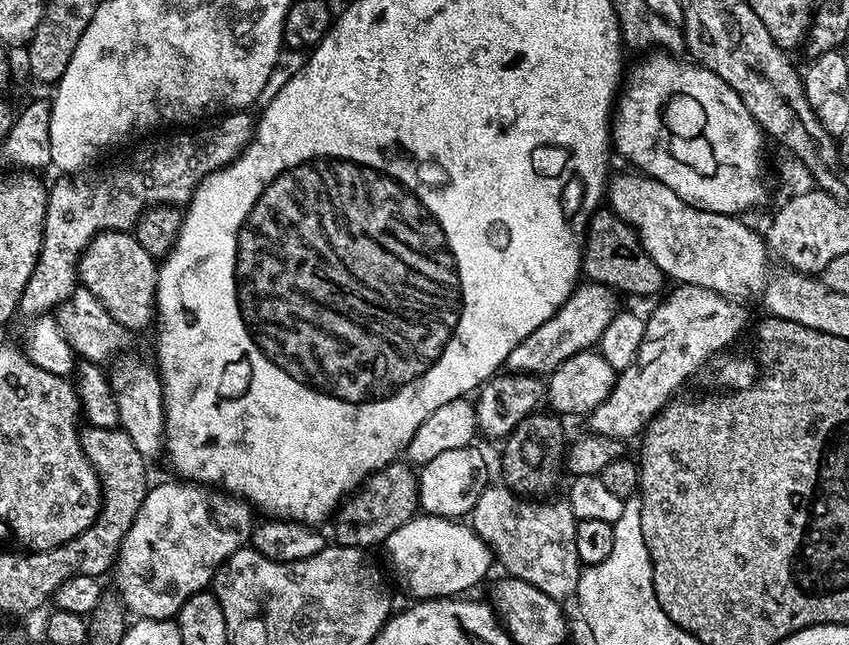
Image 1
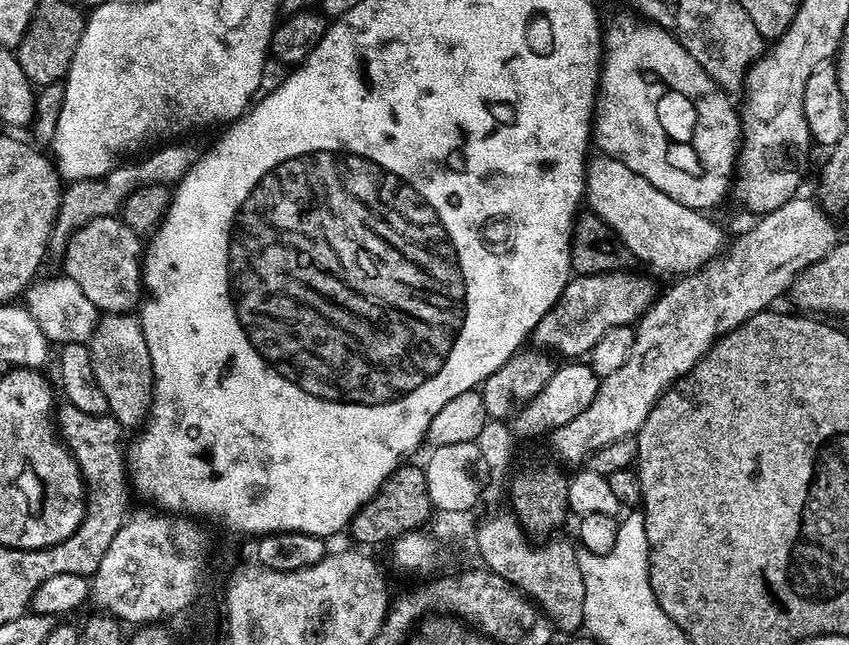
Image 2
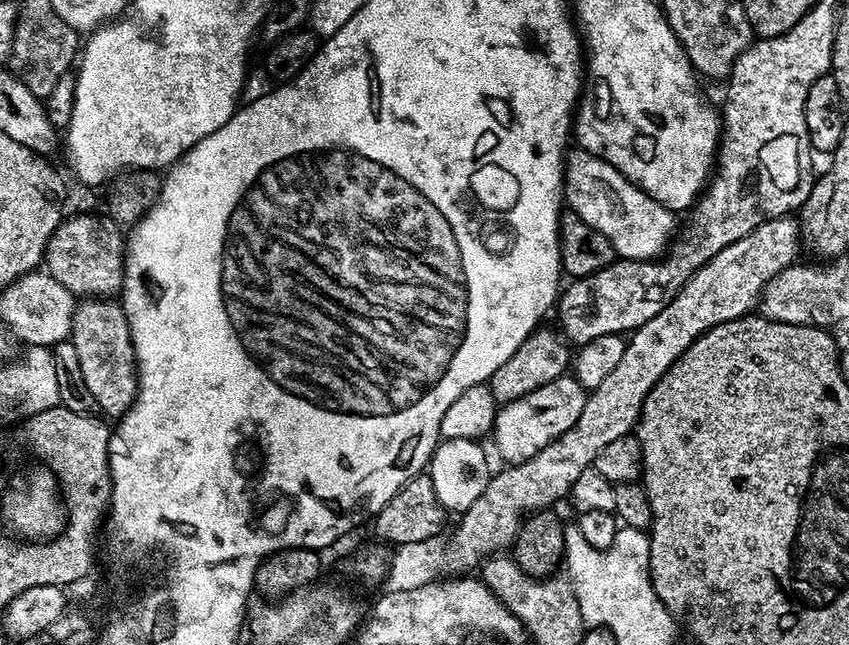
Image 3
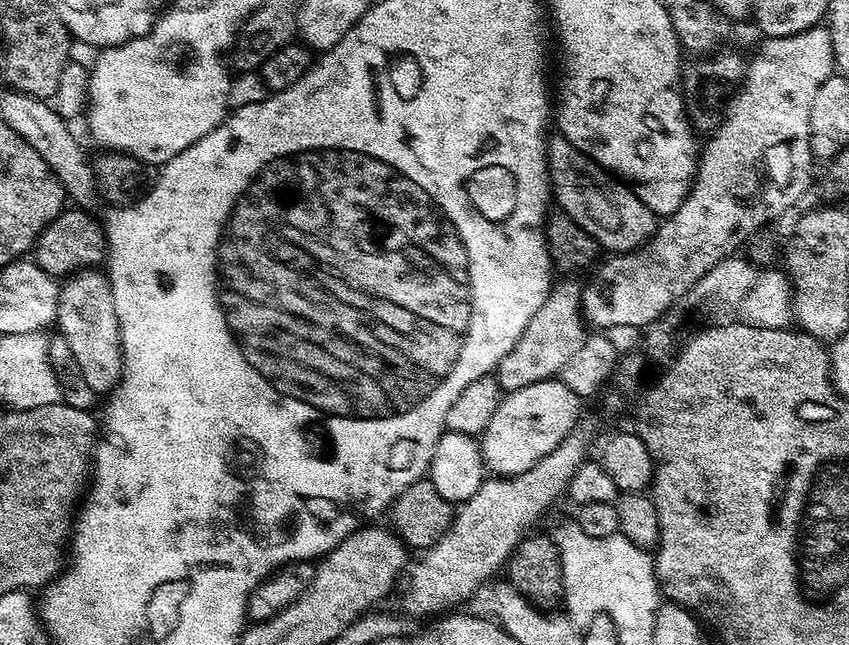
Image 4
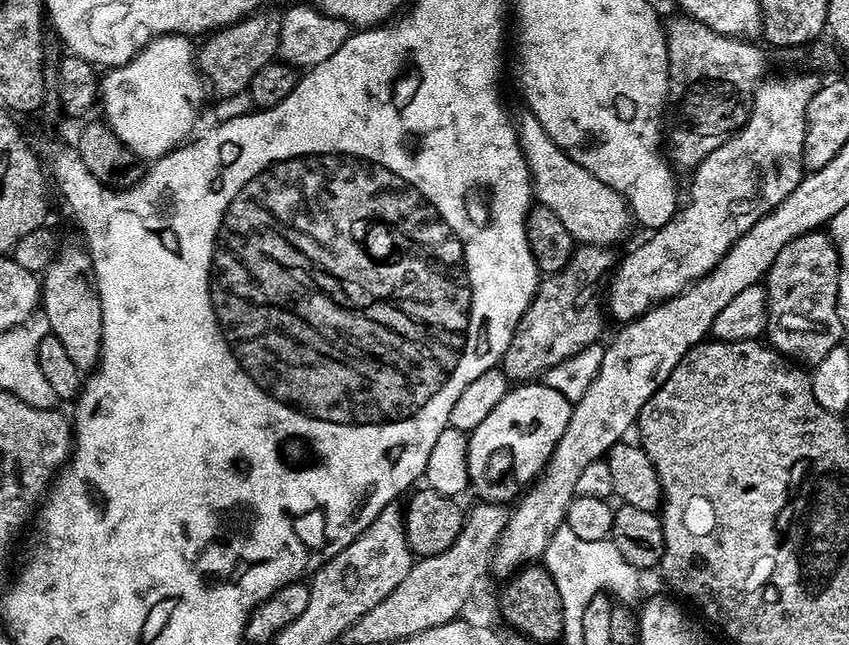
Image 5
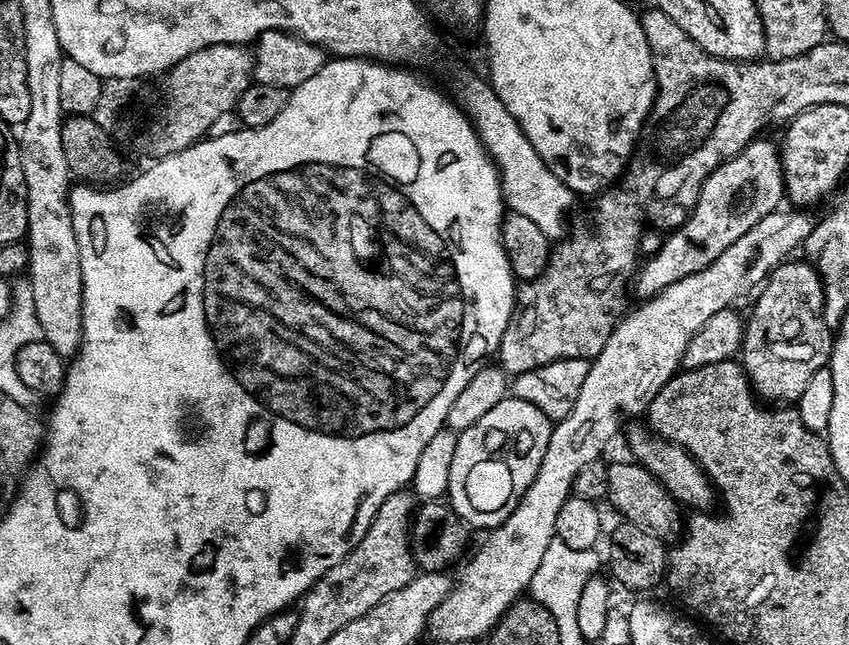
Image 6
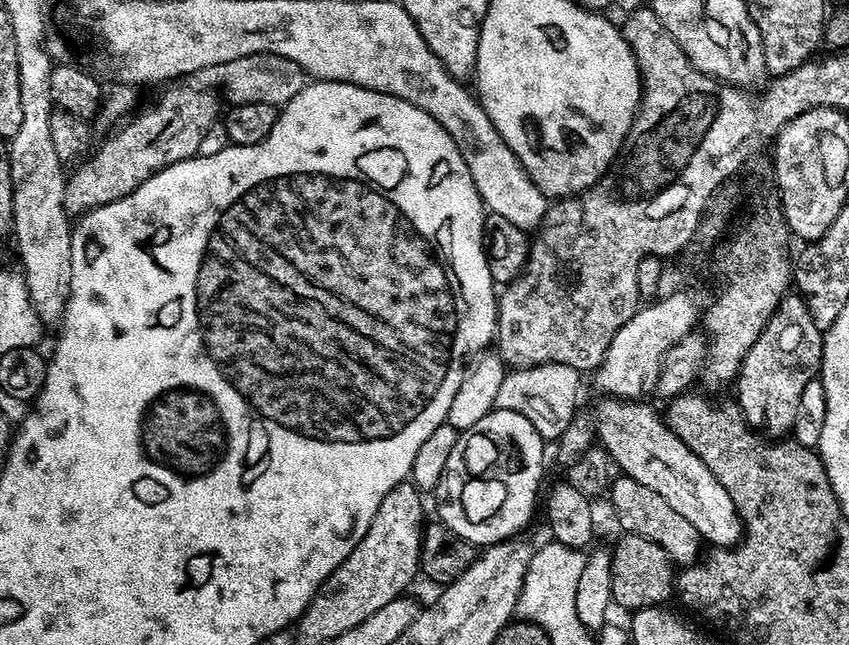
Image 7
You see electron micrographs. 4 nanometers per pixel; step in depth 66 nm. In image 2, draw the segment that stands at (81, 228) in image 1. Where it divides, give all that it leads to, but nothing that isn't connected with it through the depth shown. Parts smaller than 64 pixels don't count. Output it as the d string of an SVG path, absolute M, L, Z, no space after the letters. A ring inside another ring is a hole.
M172 144L161 152L153 154L149 160L140 160L137 164L125 163L117 166L99 180L73 180L63 189L60 197L60 209L56 215L56 224L52 227L51 243L64 246L73 234L92 219L103 216L116 216L123 209L124 199L146 184L175 185L188 173L189 168L196 163L197 153L192 153L184 144Z

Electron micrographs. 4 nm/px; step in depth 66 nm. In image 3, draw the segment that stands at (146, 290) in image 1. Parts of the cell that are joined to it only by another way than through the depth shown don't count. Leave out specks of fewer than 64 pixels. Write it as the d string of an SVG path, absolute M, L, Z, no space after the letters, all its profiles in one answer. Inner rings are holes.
M107 213L69 215L55 228L47 243L44 266L48 274L76 296L108 298L117 295L124 284L126 238L115 219Z

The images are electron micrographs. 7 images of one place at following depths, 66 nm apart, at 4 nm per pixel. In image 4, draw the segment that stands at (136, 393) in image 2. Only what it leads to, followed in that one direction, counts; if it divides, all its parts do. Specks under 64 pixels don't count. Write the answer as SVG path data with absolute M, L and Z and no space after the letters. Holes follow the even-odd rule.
M77 270L59 285L58 314L55 327L64 336L72 351L72 360L81 371L82 378L96 394L108 394L120 382L124 374L124 351L120 348L118 314L114 314L114 294L108 285L108 277L100 270Z

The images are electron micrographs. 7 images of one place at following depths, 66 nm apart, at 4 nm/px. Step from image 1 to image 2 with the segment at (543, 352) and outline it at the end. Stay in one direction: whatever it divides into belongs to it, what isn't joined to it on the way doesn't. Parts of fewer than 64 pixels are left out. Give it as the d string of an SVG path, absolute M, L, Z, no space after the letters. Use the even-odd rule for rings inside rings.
M636 270L603 272L593 276L573 275L562 290L558 302L538 322L530 334L530 340L537 349L556 354L560 351L564 358L587 357L592 348L614 326L635 325L640 317L656 301L658 287L648 276L639 276Z

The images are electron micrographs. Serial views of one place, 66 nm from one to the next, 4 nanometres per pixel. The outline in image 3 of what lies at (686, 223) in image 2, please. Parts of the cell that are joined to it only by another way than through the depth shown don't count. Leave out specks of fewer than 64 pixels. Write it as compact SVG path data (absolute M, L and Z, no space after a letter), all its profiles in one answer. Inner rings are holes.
M582 147L575 151L567 153L564 165L562 192L567 207L576 212L582 222L594 226L600 234L606 234L617 257L625 260L657 259L669 247L677 231L677 213L644 192L610 162Z

